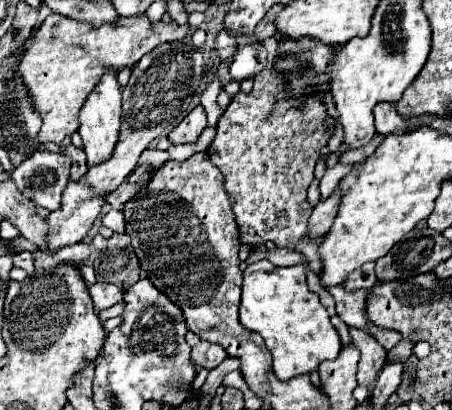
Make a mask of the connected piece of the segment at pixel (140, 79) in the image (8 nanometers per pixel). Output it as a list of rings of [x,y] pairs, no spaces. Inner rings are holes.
[[[190,36],[180,42],[158,44],[152,52],[142,56],[142,60],[132,70],[128,86],[122,92],[124,114],[114,156],[98,166],[92,166],[80,182],[68,182],[68,188],[62,194],[62,208],[48,216],[48,248],[52,252],[64,246],[72,246],[86,236],[102,210],[106,192],[112,192],[124,182],[124,178],[136,168],[140,154],[150,146],[152,140],[162,136],[166,130],[172,130],[192,110],[194,96],[200,94],[202,78],[202,50],[192,46]]]

